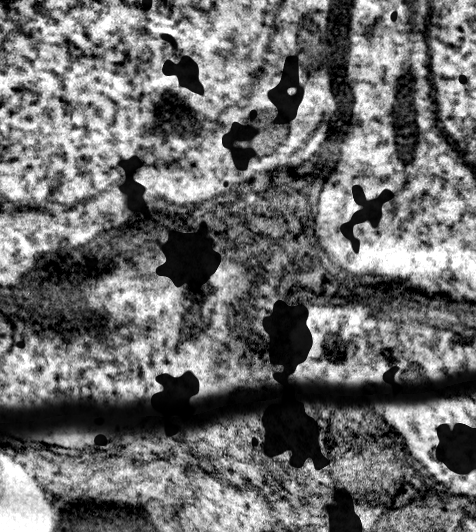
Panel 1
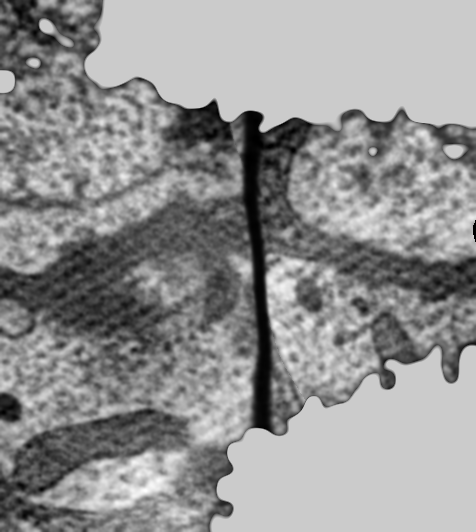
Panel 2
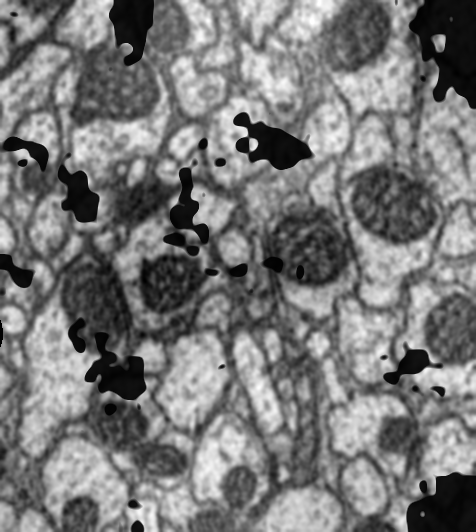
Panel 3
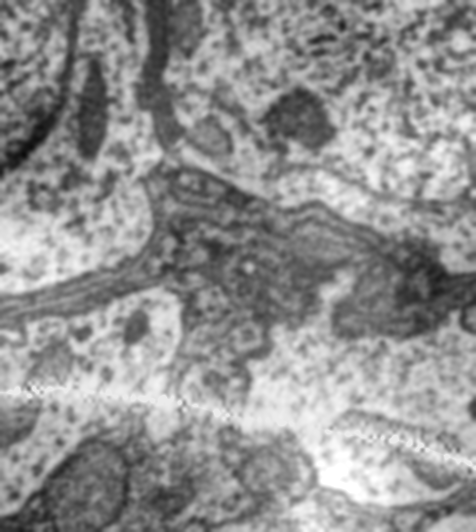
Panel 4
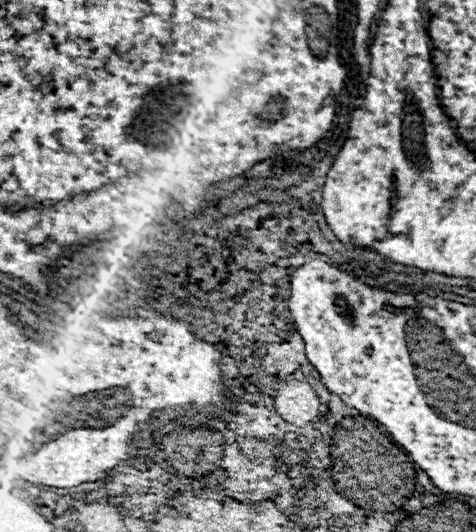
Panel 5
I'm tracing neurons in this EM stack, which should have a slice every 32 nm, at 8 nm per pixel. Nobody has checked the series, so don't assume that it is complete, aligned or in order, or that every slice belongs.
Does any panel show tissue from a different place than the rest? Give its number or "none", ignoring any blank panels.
3

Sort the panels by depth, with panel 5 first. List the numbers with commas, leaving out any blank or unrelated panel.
5, 4, 2, 1

